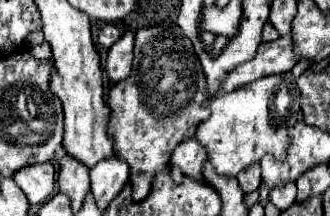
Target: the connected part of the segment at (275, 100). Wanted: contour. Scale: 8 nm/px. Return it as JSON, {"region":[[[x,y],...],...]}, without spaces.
{"region":[[[291,72],[285,74],[275,74],[275,76],[265,76],[259,78],[243,88],[237,88],[235,92],[227,92],[223,96],[213,96],[209,98],[209,108],[211,108],[211,118],[201,122],[197,128],[195,138],[207,148],[207,156],[215,170],[219,174],[227,176],[237,176],[243,168],[259,162],[265,154],[273,154],[275,158],[283,156],[287,150],[287,130],[297,122],[299,118],[299,88],[295,84],[295,76]]]}

